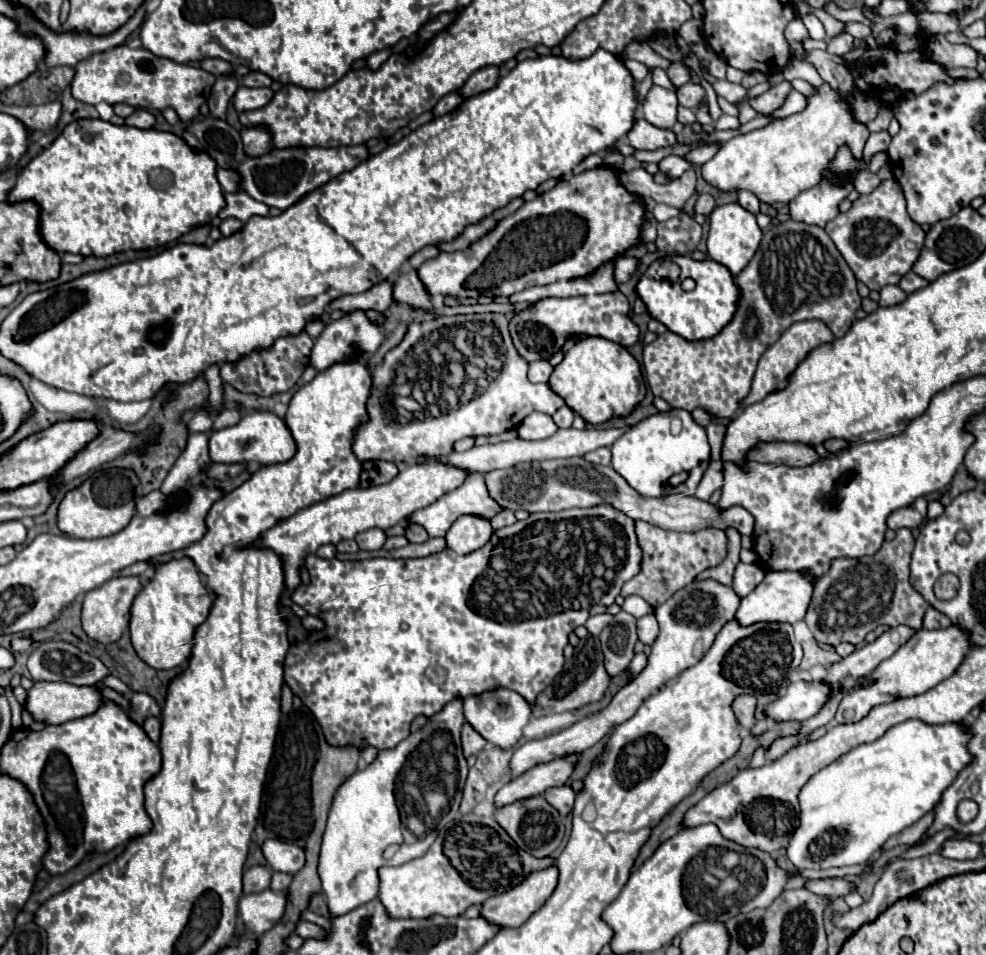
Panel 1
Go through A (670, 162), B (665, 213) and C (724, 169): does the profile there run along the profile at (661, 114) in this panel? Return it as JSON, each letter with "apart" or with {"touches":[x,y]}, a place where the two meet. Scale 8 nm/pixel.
{"A":"apart","B":"apart","C":"apart"}

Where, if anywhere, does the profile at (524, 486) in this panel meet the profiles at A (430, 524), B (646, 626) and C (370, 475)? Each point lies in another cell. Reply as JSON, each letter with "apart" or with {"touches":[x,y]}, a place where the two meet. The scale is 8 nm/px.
{"A":{"touches":[490,492]},"B":"apart","C":"apart"}

